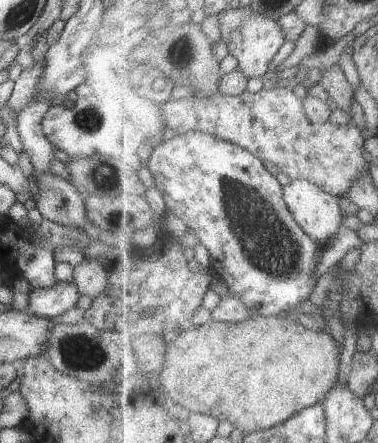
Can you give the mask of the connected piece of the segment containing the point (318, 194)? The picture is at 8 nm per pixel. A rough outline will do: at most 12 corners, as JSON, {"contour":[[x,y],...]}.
{"contour":[[293,180],[288,205],[323,244],[342,229],[340,197],[316,182]]}

